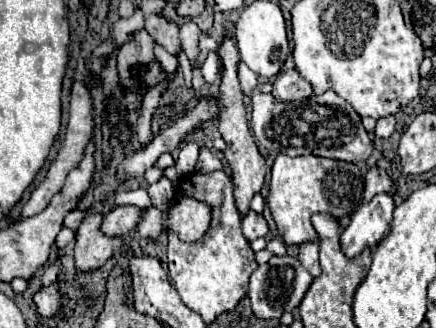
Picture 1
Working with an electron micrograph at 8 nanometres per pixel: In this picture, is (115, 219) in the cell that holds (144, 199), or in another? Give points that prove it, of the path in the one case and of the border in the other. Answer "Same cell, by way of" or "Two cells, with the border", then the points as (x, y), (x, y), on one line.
Two cells, with the border (111, 206), (113, 208), (116, 208), (116, 206), (126, 206), (126, 204), (132, 204), (133, 206), (144, 208), (145, 210)

